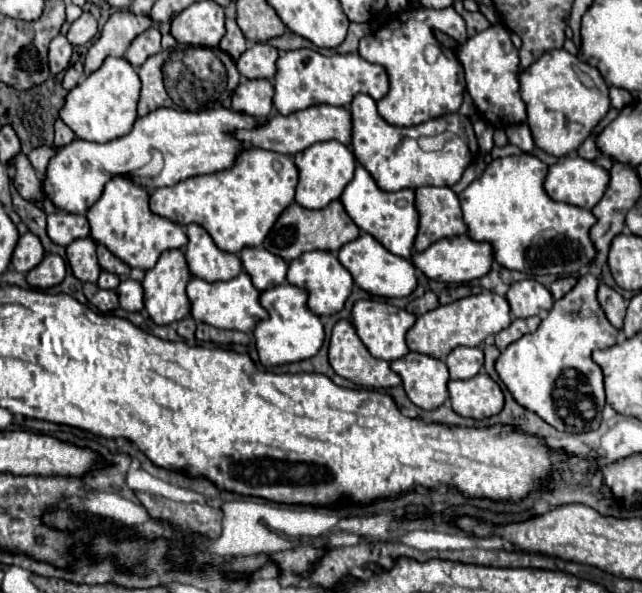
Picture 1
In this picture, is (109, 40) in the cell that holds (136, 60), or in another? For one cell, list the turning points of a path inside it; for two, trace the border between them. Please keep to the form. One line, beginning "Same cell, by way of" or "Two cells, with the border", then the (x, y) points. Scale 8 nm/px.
Two cells, with the border (124, 57), (126, 50), (128, 50), (136, 36), (156, 26)

